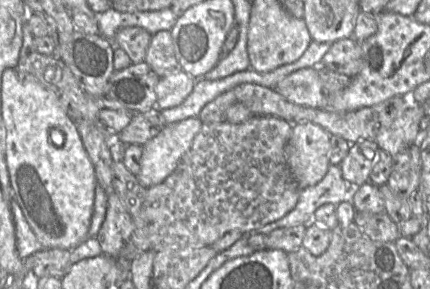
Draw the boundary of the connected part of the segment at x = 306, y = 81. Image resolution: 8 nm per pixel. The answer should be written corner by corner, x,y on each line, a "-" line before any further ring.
319,66
299,69
281,80
275,89
292,103
316,109
328,109

